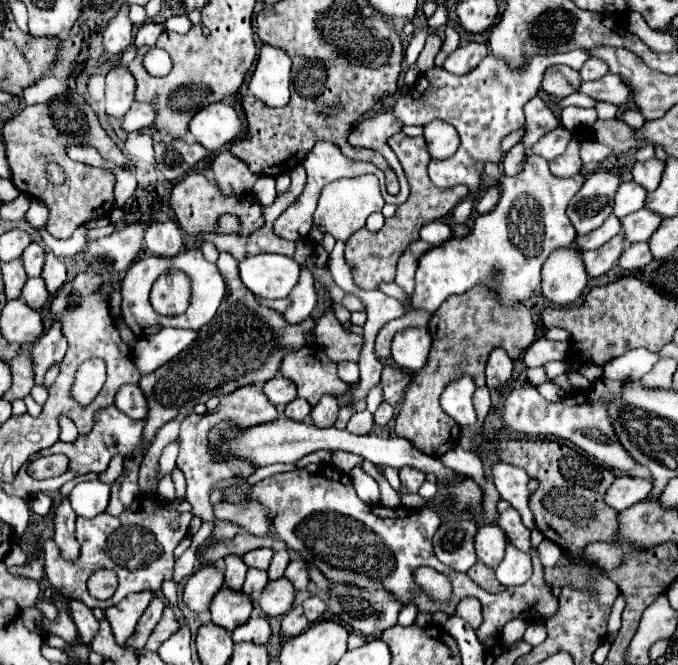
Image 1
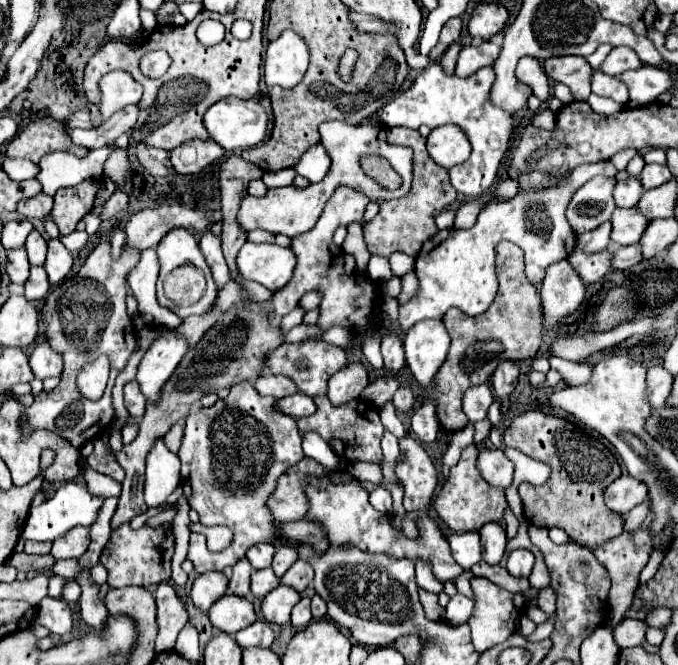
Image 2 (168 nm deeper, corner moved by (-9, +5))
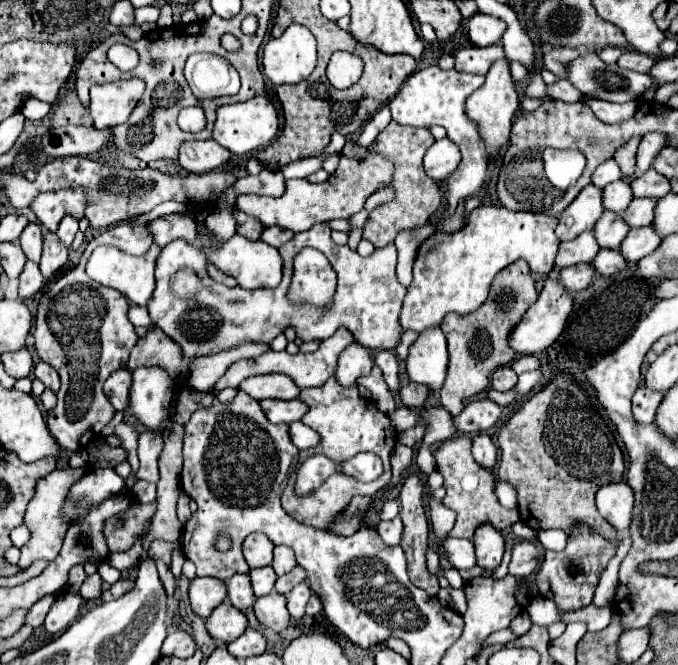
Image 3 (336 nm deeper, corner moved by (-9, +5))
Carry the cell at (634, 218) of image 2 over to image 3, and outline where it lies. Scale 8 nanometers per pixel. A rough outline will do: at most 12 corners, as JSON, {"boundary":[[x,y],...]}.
{"boundary":[[604,211],[594,227],[600,247],[618,249],[630,231],[622,215]]}

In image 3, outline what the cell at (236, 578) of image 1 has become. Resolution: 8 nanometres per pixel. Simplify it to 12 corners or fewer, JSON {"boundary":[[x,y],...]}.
{"boundary":[[248,573],[228,581],[228,599],[240,611],[254,605]]}

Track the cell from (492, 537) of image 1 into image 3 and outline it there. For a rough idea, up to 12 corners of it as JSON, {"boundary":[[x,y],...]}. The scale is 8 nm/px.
{"boundary":[[484,523],[474,533],[482,569],[496,569],[504,555],[504,537]]}

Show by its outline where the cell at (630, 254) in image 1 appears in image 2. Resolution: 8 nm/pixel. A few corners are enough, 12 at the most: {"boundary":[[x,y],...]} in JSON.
{"boundary":[[638,245],[616,247],[612,269],[630,269],[642,261]]}

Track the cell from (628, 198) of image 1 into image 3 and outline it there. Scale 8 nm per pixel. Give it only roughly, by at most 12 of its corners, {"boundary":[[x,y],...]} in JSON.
{"boundary":[[624,179],[602,191],[604,209],[622,213],[634,199]]}

